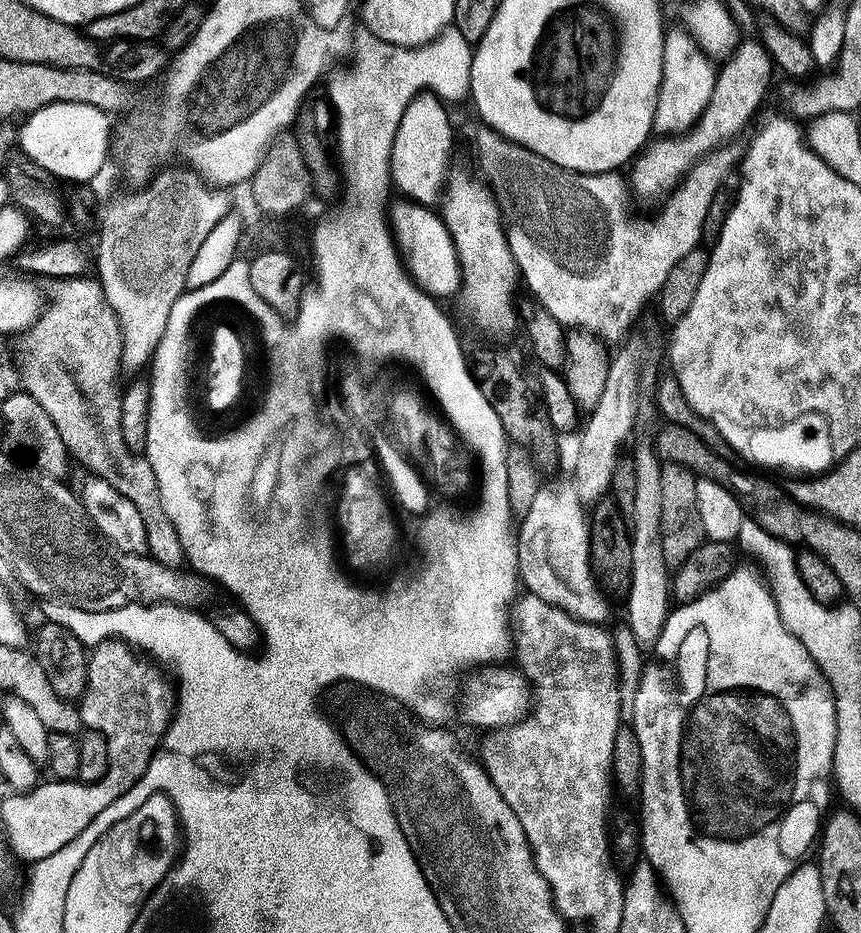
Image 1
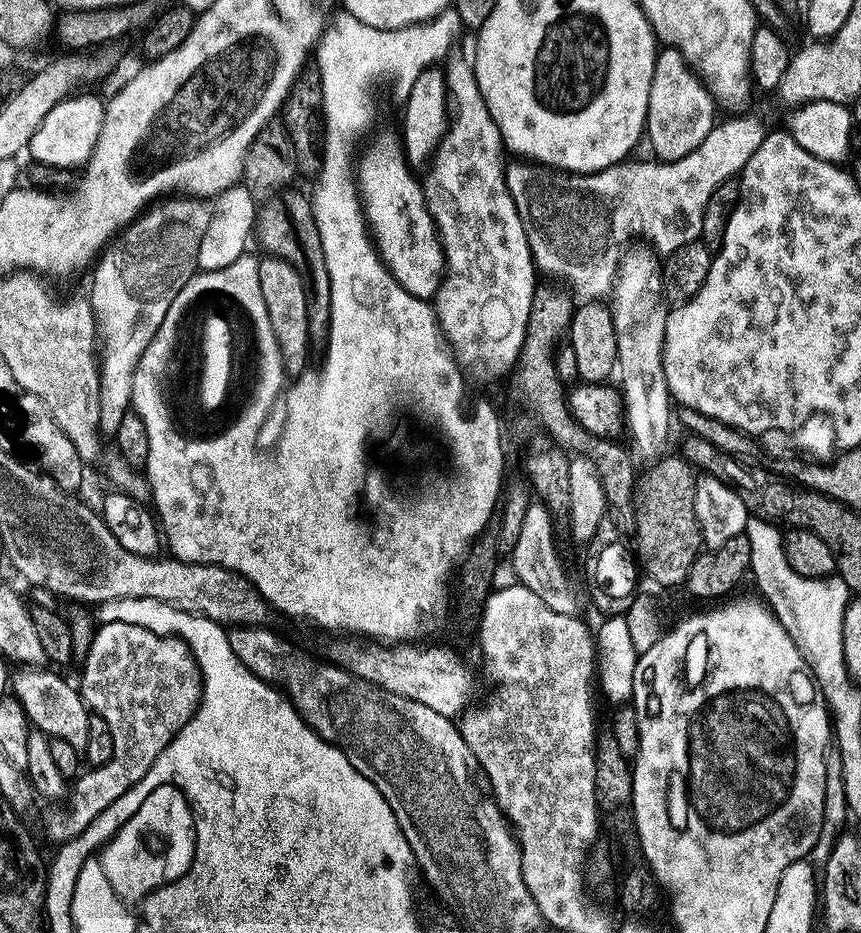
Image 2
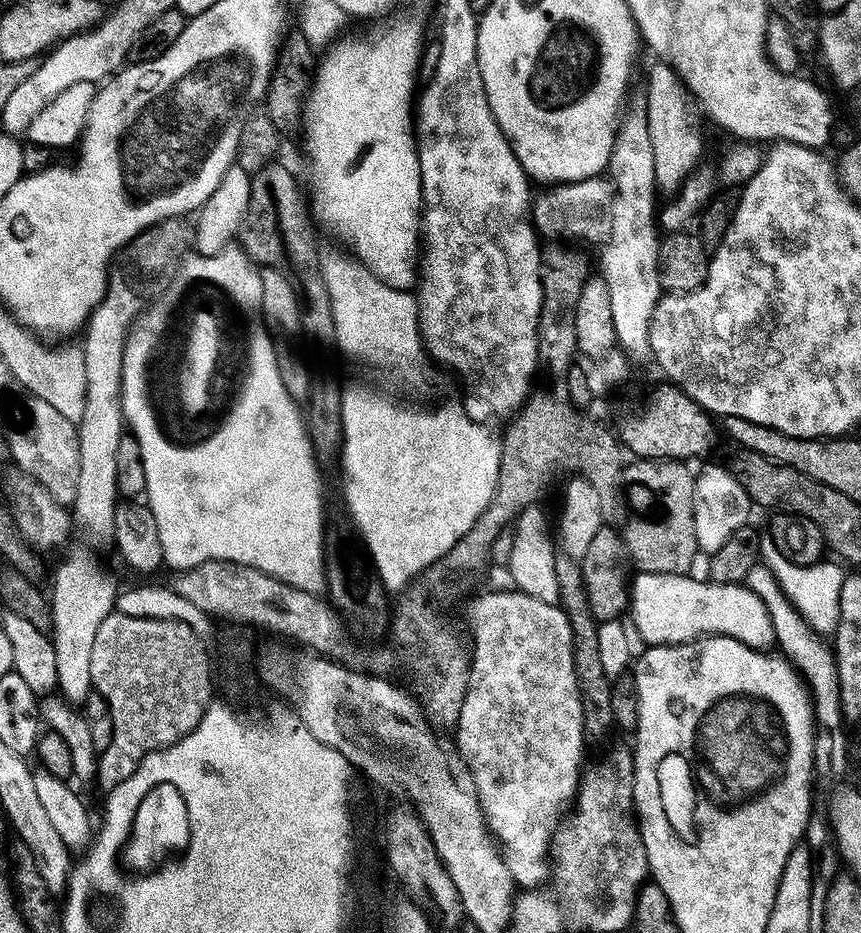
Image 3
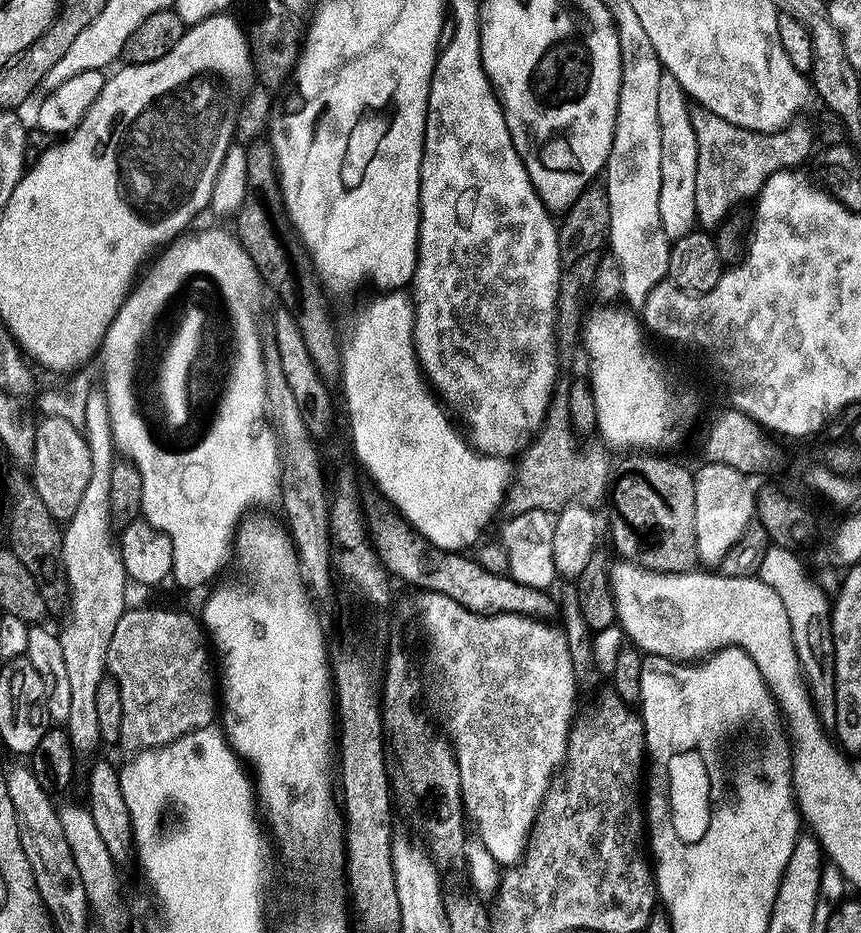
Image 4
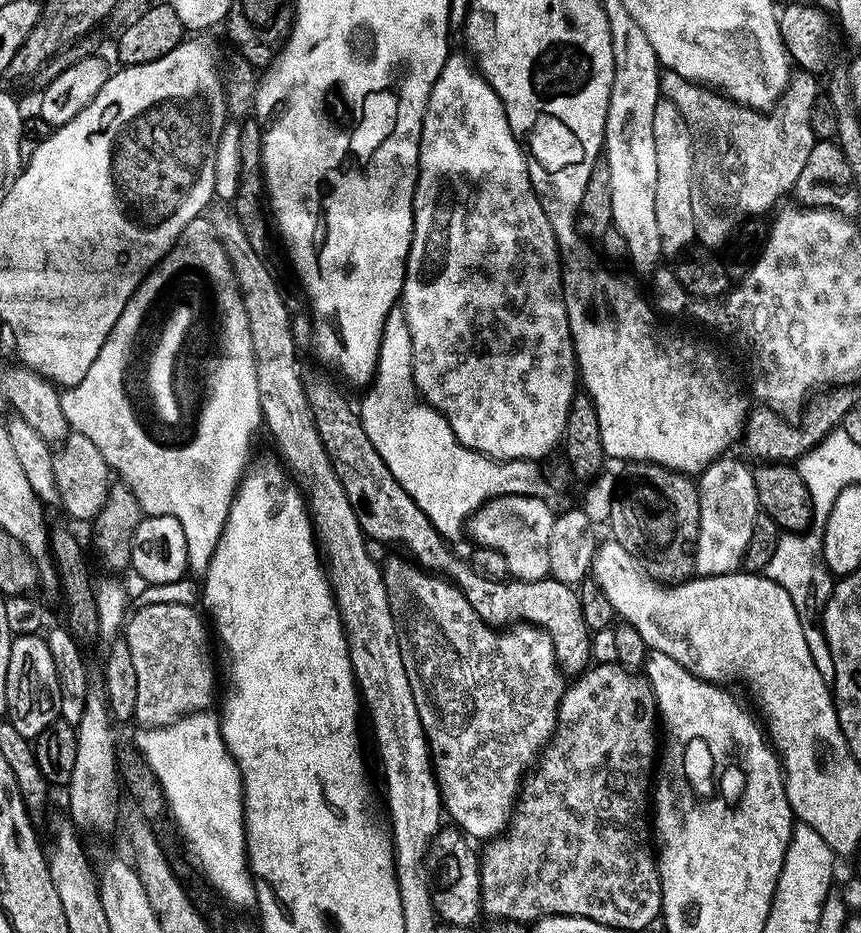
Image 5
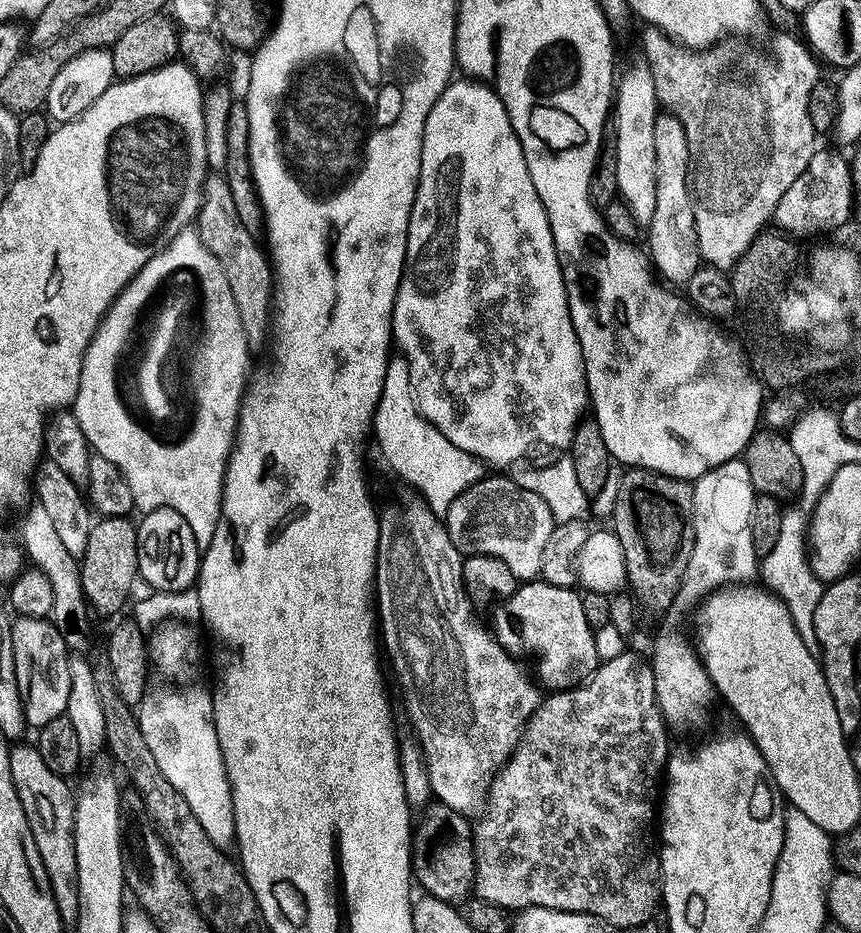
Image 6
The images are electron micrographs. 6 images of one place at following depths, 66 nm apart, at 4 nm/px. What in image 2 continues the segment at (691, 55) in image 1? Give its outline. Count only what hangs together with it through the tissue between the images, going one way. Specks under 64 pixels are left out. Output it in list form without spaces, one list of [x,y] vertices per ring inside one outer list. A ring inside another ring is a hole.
[[[661,47],[656,53],[656,65],[654,66],[654,78],[650,82],[650,102],[646,110],[646,144],[653,148],[657,161],[673,161],[686,157],[692,150],[702,146],[703,139],[710,134],[718,123],[716,116],[717,101],[712,99],[712,93],[701,82],[696,71],[684,61],[684,55],[676,48]]]

